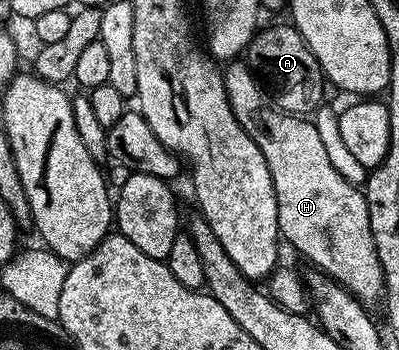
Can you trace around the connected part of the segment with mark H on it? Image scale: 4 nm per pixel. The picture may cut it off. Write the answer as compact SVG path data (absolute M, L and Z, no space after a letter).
M234 61L230 66L233 67L229 71L226 69L223 74L227 100L231 104L235 120L239 120L241 127L249 133L251 140L255 140L267 160L277 197L277 229L280 237L284 241L286 238L307 261L314 262L323 273L330 274L333 277L330 279L344 286L354 298L365 304L370 304L376 298L378 301L383 294L383 275L373 243L369 205L364 193L354 183L339 176L339 172L335 172L335 164L331 164L327 148L323 148L316 121L278 110L244 61Z

